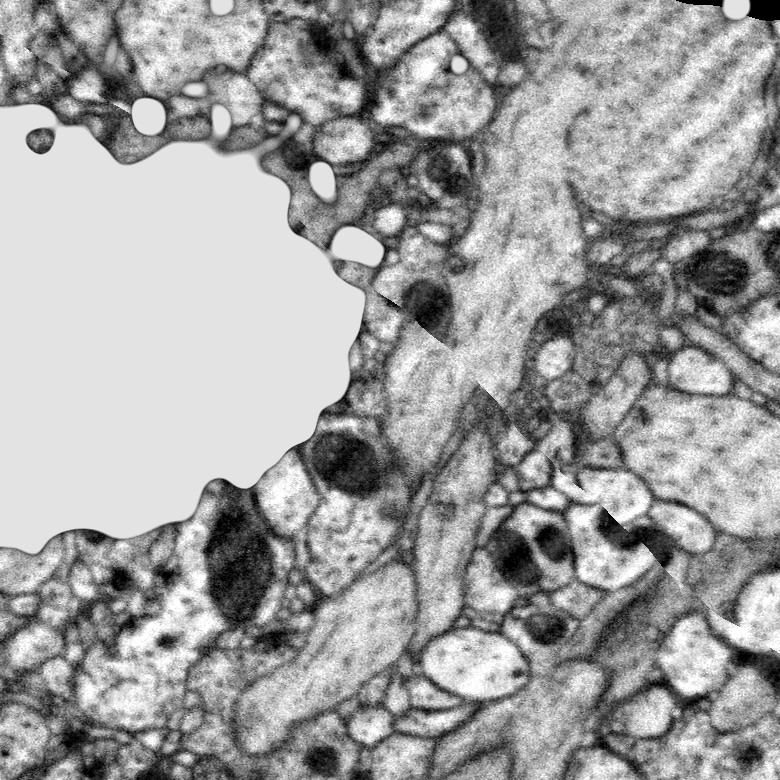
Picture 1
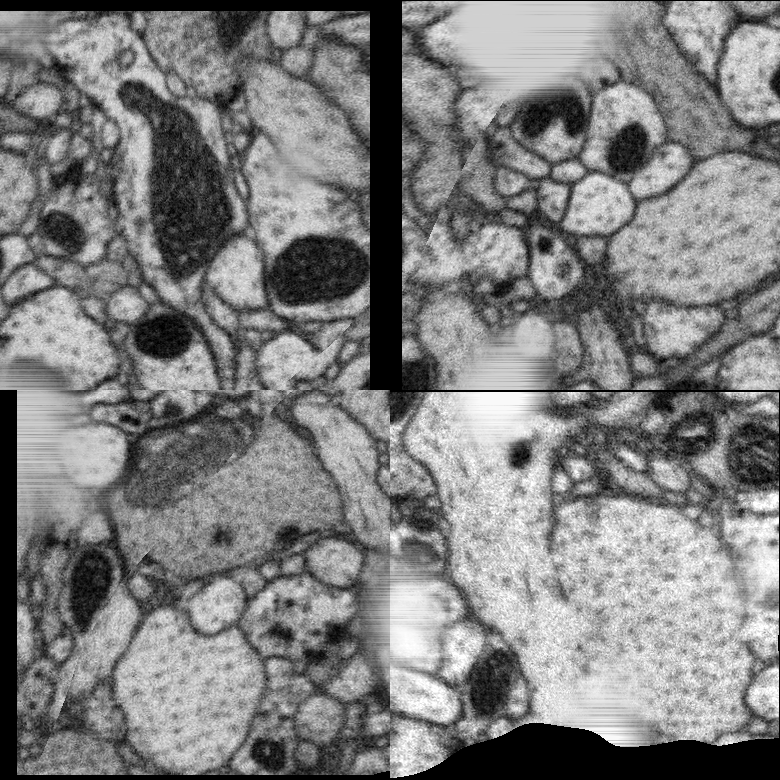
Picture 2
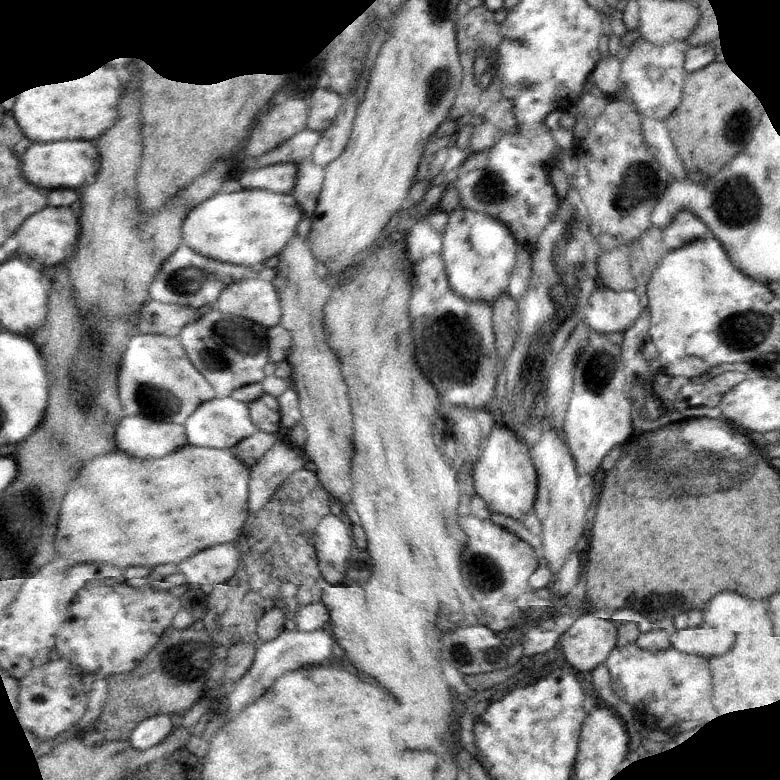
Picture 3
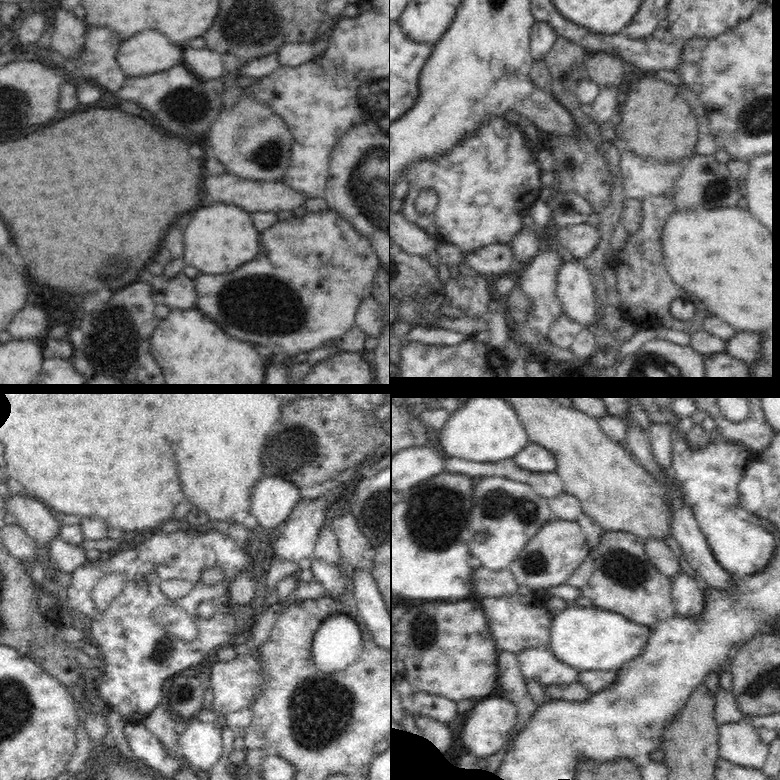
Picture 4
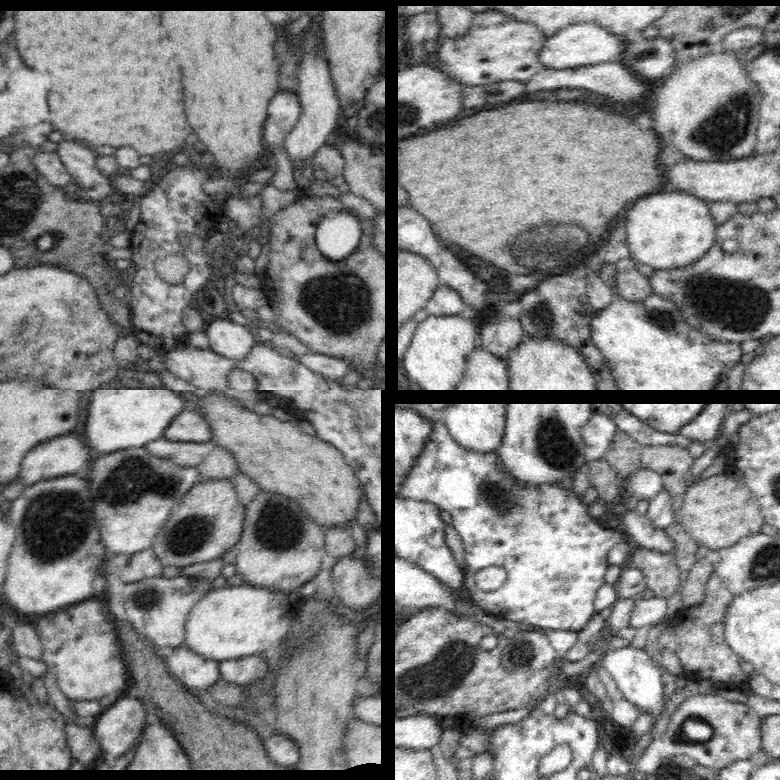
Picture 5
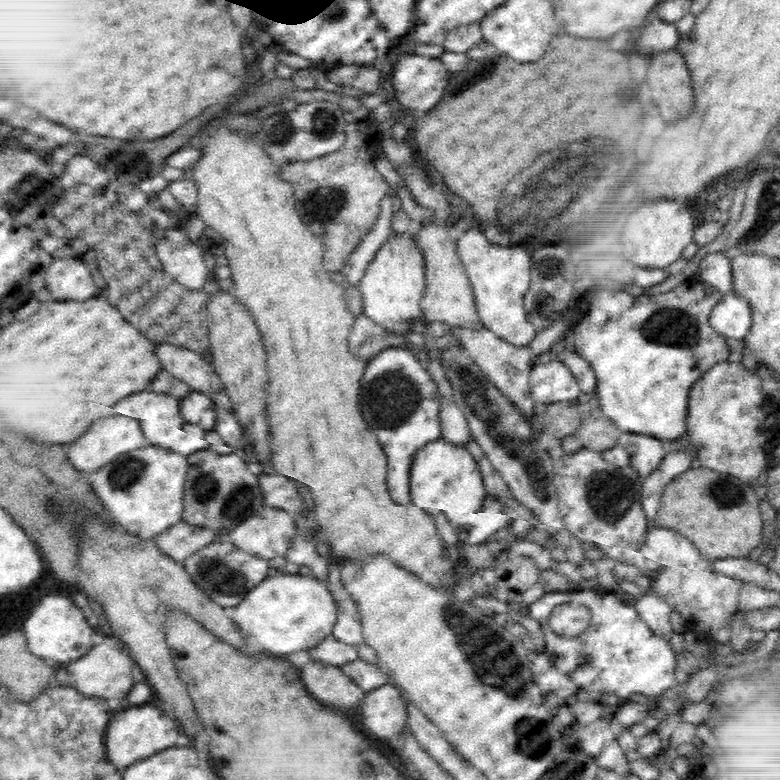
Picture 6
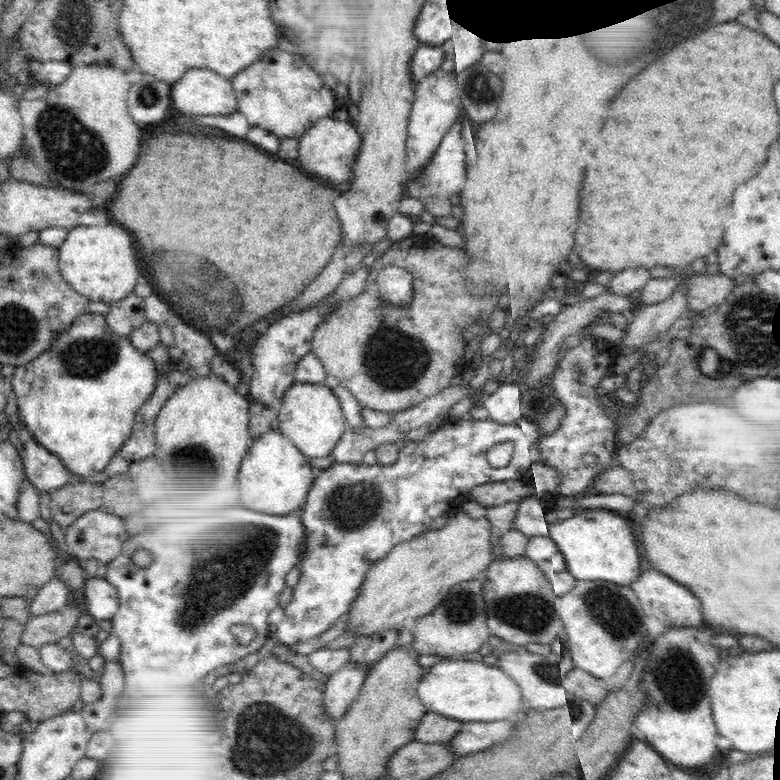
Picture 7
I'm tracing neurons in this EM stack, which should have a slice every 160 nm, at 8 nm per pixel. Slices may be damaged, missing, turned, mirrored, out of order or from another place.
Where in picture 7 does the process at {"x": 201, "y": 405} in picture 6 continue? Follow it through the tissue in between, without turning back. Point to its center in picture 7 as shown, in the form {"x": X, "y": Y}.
{"x": 532, "y": 520}

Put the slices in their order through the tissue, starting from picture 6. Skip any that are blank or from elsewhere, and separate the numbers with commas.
6, 3, 1, 2, 7, 5, 4

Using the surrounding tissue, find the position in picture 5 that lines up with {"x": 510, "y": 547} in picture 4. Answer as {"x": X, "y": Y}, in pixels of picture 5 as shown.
{"x": 145, "y": 534}

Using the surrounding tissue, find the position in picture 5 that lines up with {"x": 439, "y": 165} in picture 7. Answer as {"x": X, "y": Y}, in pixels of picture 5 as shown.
{"x": 303, "y": 106}

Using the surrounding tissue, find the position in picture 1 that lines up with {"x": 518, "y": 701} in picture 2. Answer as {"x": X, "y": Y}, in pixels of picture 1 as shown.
{"x": 524, "y": 15}

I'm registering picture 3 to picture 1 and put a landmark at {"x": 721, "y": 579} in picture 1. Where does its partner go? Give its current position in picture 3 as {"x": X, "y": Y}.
{"x": 78, "y": 400}

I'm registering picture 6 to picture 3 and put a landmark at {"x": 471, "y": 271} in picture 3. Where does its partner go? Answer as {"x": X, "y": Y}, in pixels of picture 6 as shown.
{"x": 424, "y": 457}

